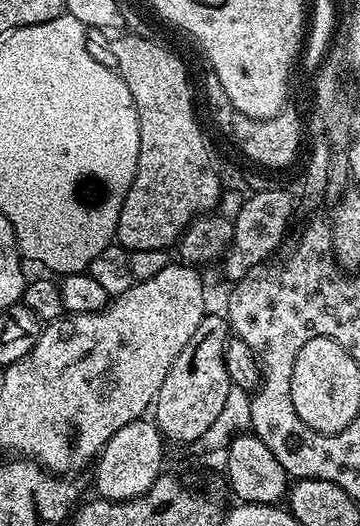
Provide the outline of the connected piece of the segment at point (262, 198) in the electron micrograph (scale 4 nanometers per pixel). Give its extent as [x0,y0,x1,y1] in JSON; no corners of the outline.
[221,189,297,283]

